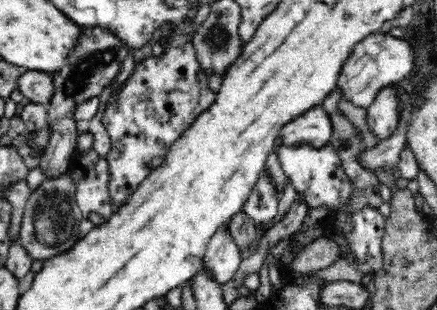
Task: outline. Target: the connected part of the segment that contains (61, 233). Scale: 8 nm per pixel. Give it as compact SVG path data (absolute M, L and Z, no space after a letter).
M66 169L57 176L47 177L31 191L23 213L18 238L32 259L45 260L74 247L80 237L80 223L84 219L84 214L76 202L76 189L76 181Z

